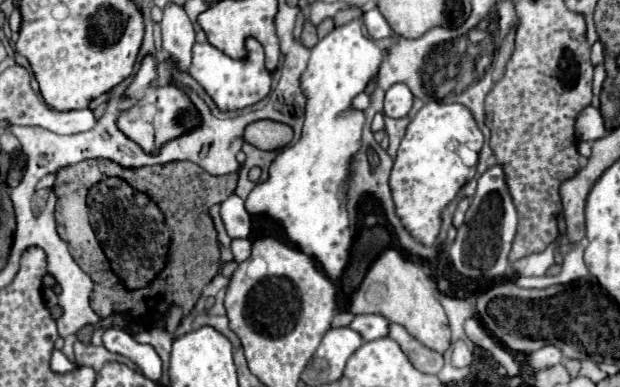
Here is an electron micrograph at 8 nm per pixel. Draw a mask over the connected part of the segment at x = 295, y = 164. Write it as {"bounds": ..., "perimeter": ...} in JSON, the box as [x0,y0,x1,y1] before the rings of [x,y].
{"bounds":[246,19,382,279],"perimeter":[[[358,19],[334,27],[324,39],[320,39],[312,47],[312,55],[308,61],[308,69],[302,77],[302,89],[308,97],[306,103],[306,121],[302,129],[300,143],[286,147],[274,159],[268,181],[256,185],[250,195],[246,197],[246,209],[250,215],[268,213],[270,217],[278,219],[288,239],[308,257],[312,257],[330,279],[338,279],[344,265],[348,263],[348,249],[352,245],[352,233],[348,229],[348,213],[346,213],[346,187],[348,187],[348,169],[350,159],[360,149],[364,113],[352,109],[352,99],[362,93],[372,77],[376,77],[378,67],[382,61],[382,53],[376,43],[362,35],[362,23]]]}

